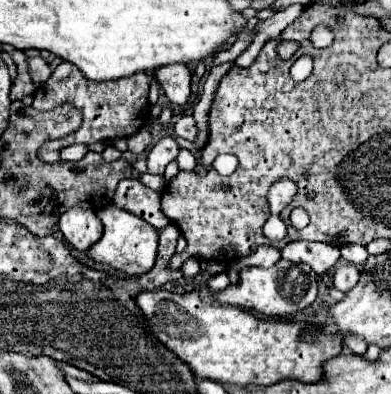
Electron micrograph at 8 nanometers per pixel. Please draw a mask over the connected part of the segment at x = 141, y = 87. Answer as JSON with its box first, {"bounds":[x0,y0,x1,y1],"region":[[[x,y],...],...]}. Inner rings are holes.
{"bounds":[33,62,151,164],"region":[[[61,62],[55,68],[53,76],[35,90],[33,108],[35,110],[53,110],[59,104],[71,102],[75,108],[79,108],[83,112],[83,124],[77,132],[73,132],[65,138],[47,140],[45,146],[39,150],[39,158],[47,164],[53,164],[53,162],[61,160],[59,152],[75,142],[93,144],[93,142],[133,136],[149,120],[149,100],[147,100],[149,82],[151,82],[151,76],[147,72],[133,74],[129,78],[111,80],[111,82],[91,82],[81,74],[81,70],[77,66],[73,66],[71,62]]]}

